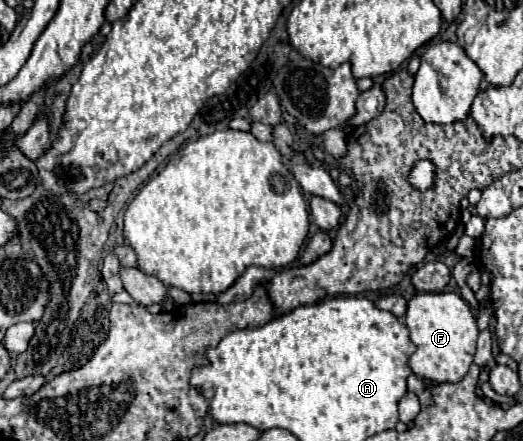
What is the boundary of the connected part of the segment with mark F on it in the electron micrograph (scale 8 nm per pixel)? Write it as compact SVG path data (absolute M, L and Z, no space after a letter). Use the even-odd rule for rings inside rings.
M420 292L408 302L404 322L410 328L410 340L416 344L416 352L408 362L416 376L442 384L460 382L468 374L480 332L468 302L464 302L454 292Z

